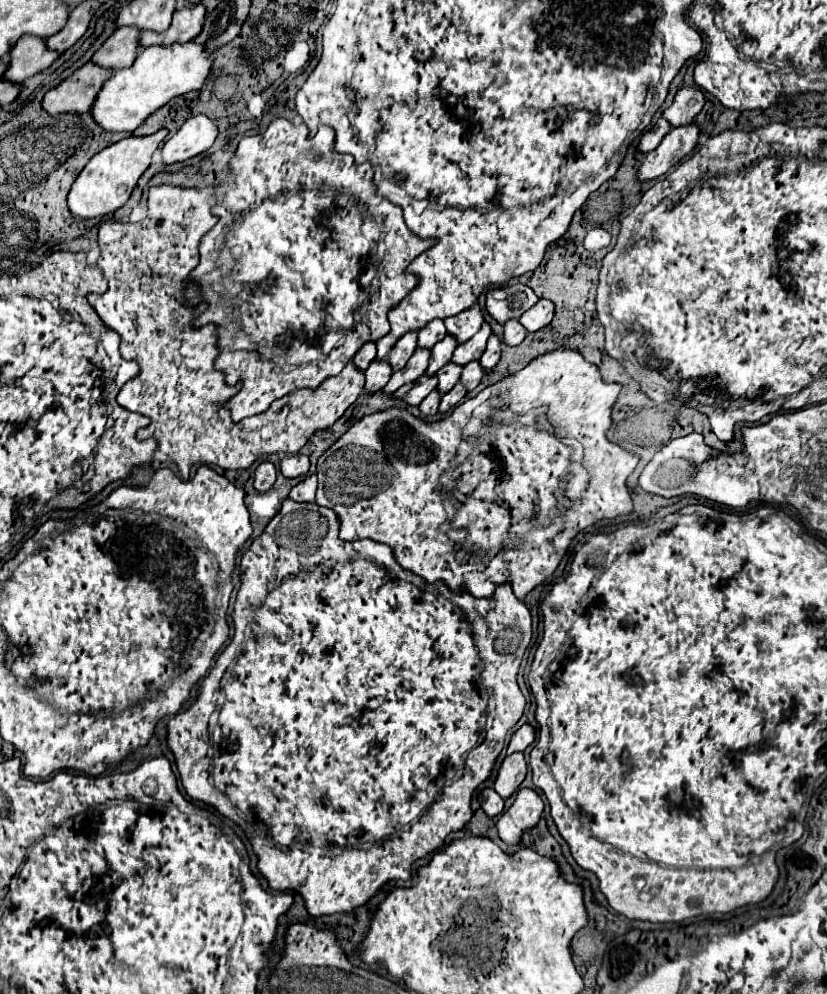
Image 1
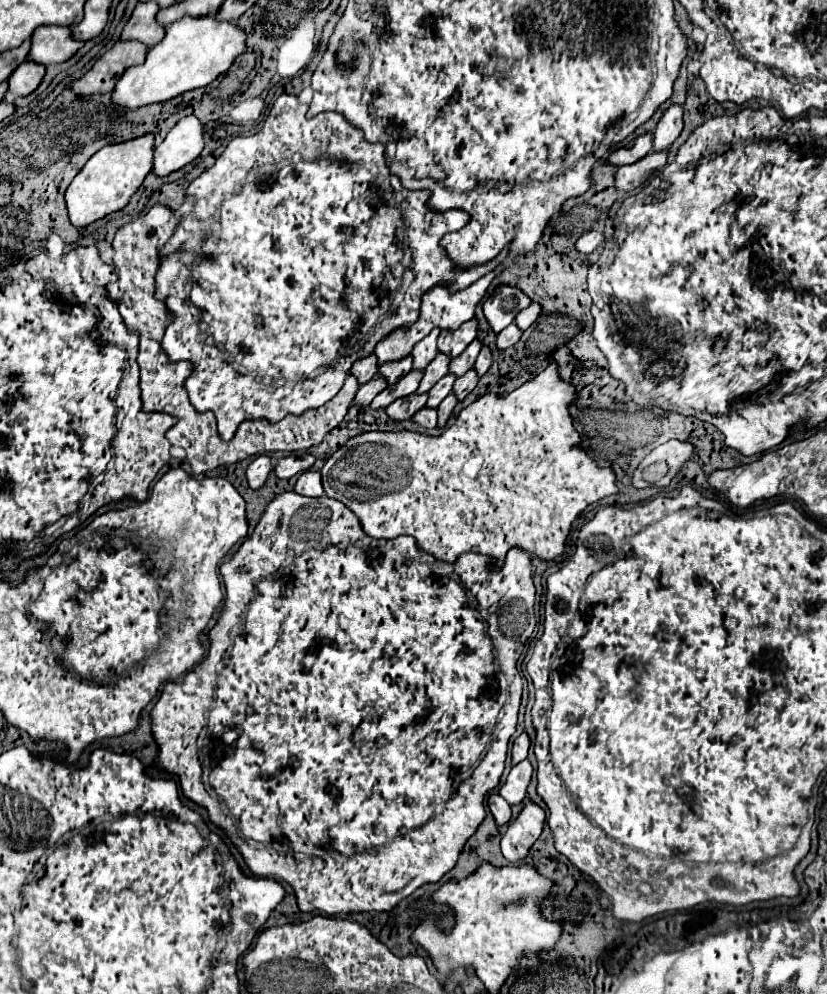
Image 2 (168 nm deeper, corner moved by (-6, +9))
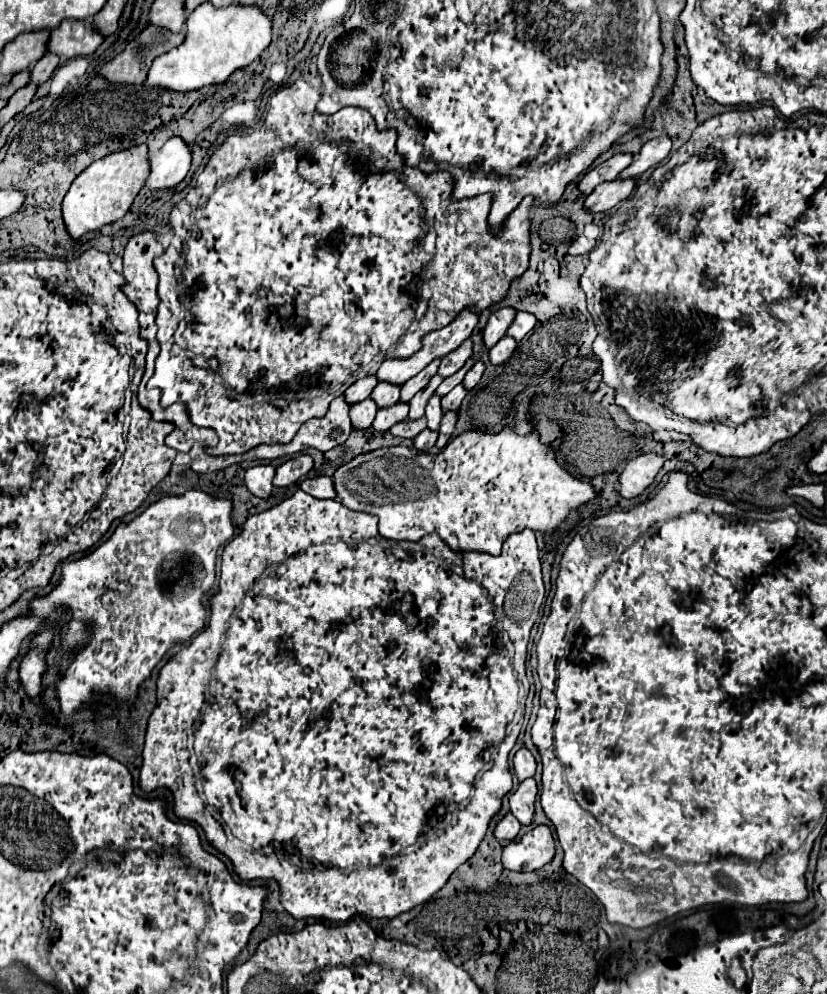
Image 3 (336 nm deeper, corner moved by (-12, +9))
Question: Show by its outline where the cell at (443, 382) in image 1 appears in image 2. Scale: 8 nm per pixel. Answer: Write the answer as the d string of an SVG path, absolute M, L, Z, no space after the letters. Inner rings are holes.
M448 372L444 378L440 378L440 380L432 386L432 390L428 392L428 404L426 404L426 406L436 408L436 406L452 392L454 380L456 380L456 374L450 374L450 372Z

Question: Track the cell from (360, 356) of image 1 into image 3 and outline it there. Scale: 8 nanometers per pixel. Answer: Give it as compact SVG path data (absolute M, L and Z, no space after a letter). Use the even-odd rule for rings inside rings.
M366 376L366 378L354 382L350 388L346 388L344 400L346 400L350 406L352 406L354 402L362 402L364 398L370 396L370 392L372 392L374 386L376 386L376 376Z

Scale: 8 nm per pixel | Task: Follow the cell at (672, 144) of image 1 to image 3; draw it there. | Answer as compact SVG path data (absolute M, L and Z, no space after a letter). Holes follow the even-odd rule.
M612 180L612 182L602 182L598 184L592 194L586 196L584 200L584 210L598 214L598 212L608 212L612 210L618 202L626 200L630 192L634 190L636 180Z

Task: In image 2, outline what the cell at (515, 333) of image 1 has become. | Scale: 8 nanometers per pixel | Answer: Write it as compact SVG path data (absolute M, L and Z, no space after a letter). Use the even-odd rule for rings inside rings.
M512 322L510 326L506 326L506 328L498 334L498 338L496 338L496 346L498 346L500 350L512 348L520 338L522 338L522 330L518 330L518 324Z

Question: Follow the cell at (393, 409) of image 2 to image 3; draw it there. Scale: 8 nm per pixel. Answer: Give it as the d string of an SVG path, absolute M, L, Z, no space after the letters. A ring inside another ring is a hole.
M420 418L414 422L404 420L404 422L398 422L396 426L392 426L390 434L398 436L398 438L416 438L416 434L420 434L424 428L426 428L426 418Z

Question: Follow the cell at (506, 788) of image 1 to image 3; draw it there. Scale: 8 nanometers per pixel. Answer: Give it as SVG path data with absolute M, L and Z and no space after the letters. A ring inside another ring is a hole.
M528 778L518 784L516 792L510 796L510 810L522 826L530 826L534 818L534 800L536 800L536 782Z

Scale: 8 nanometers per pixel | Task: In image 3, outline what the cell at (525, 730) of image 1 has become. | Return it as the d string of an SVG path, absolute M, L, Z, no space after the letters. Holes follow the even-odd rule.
M520 748L516 752L516 756L514 756L514 772L516 772L516 776L518 776L520 782L524 782L526 778L534 776L534 772L536 772L536 760L530 754L530 750Z

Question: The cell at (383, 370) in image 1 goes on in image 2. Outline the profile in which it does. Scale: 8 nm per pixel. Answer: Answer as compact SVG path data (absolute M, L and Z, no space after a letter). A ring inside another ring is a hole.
M376 374L370 382L366 382L366 384L360 386L360 390L358 390L356 398L354 398L354 404L358 404L358 406L368 406L368 404L374 400L374 396L376 396L378 392L382 392L384 388L386 388L386 382L382 382L382 378L378 378L378 374Z

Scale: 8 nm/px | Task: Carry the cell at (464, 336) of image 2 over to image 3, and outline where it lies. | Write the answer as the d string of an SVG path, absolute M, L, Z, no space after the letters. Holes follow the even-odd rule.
M468 338L460 348L456 348L454 352L450 352L450 354L446 354L446 356L442 358L440 368L438 368L438 374L440 374L442 378L452 376L454 372L458 372L458 370L464 366L464 362L466 362L470 356L472 356L472 340Z

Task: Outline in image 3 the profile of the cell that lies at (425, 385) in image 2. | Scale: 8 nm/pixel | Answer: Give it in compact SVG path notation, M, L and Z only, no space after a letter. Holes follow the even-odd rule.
M434 376L434 378L428 382L428 386L422 388L422 390L410 400L410 416L408 416L408 420L418 420L418 418L424 416L424 408L426 408L426 404L428 404L430 396L434 394L434 390L440 386L440 382L442 382L442 378L440 378L440 376Z

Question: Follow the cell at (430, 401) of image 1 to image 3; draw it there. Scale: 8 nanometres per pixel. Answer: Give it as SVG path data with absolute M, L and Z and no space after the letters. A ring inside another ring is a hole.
M424 430L424 432L420 432L416 438L414 438L414 448L418 450L418 452L424 452L424 450L430 450L434 444L436 444L436 440L438 440L438 432L432 432L432 430Z

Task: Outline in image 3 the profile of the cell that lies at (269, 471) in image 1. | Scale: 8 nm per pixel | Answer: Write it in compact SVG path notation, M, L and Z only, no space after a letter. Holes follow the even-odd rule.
M262 464L246 470L246 488L258 496L258 498L268 498L272 494L272 478L274 478L274 466Z

